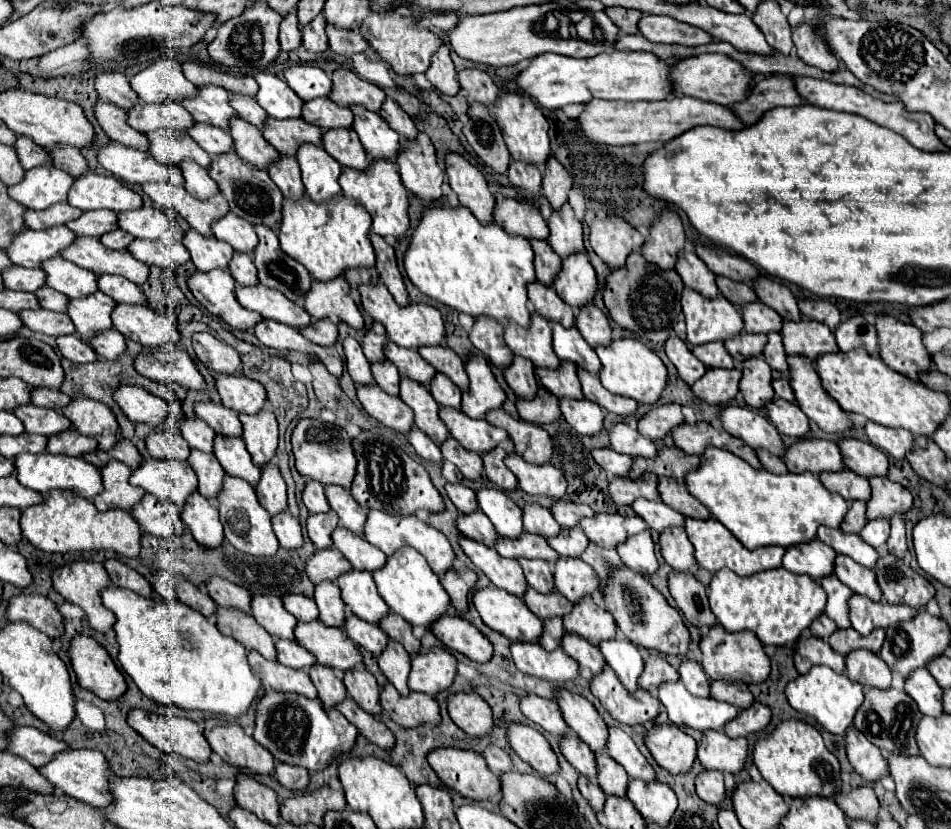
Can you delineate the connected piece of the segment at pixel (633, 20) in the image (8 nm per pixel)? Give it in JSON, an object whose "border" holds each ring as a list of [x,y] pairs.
{"border":[[[605,8],[605,14],[621,28],[623,34],[637,34],[639,28],[639,20],[641,20],[641,12],[635,10],[627,10],[627,8]]]}

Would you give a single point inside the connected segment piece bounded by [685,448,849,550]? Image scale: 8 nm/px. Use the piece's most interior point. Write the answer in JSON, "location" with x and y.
{"location":[760,508]}

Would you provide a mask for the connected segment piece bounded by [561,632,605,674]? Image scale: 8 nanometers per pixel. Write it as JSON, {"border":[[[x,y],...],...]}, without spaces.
{"border":[[[565,632],[563,638],[561,638],[561,648],[571,658],[575,658],[579,666],[587,666],[593,674],[599,672],[599,670],[603,670],[603,666],[605,666],[605,660],[603,660],[599,648],[593,646],[593,644],[589,644],[581,636],[575,636],[571,632]]]}

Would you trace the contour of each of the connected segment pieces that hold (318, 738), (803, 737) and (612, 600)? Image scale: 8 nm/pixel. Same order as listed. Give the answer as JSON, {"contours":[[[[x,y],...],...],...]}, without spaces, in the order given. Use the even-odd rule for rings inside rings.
{"contours":[[[[265,692],[257,702],[257,718],[253,738],[265,746],[275,760],[301,766],[305,770],[325,770],[329,762],[355,744],[357,728],[335,708],[325,708],[319,698],[309,700],[291,692]]],[[[785,720],[775,730],[755,742],[753,762],[761,776],[785,798],[827,796],[833,798],[841,788],[841,770],[837,758],[825,748],[819,730],[801,720]]],[[[613,566],[609,580],[603,584],[603,604],[613,614],[617,628],[635,646],[657,650],[663,654],[683,656],[689,646],[689,630],[681,614],[667,604],[667,600],[649,584],[649,580],[625,566]]]]}

